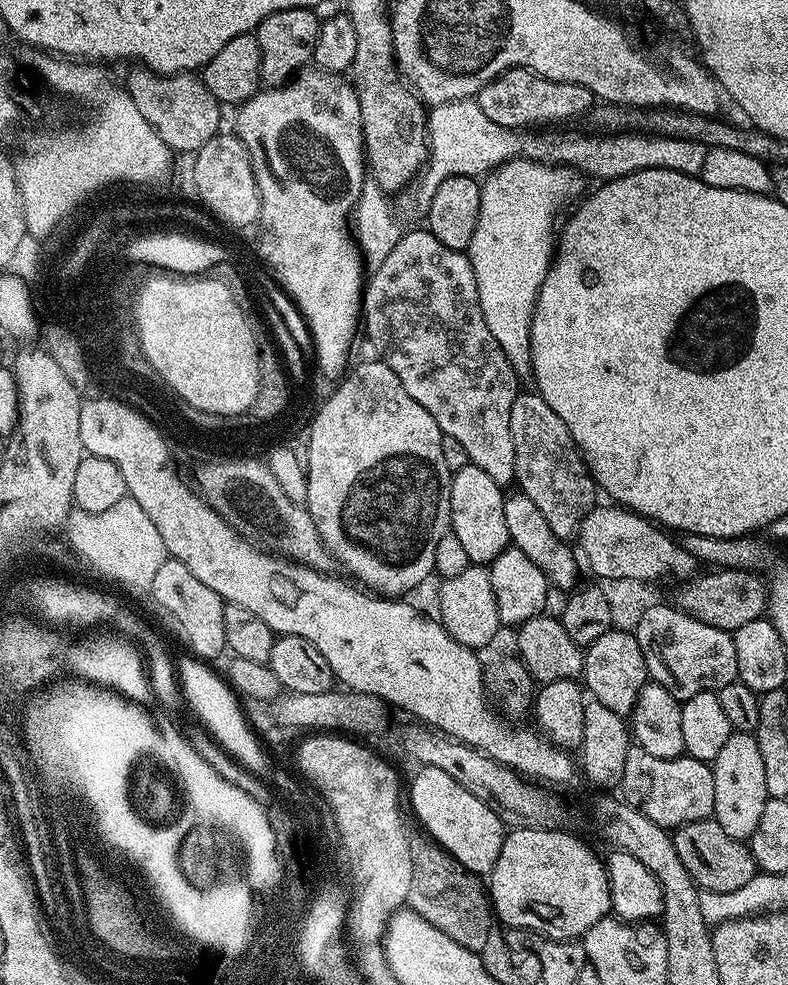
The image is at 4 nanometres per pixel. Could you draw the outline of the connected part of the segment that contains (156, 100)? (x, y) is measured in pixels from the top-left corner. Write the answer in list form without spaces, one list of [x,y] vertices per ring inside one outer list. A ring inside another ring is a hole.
[[[132,66],[128,72],[128,97],[134,102],[138,114],[150,122],[150,126],[166,142],[173,153],[189,152],[195,154],[201,146],[210,142],[221,131],[220,101],[206,90],[203,79],[190,72],[179,72],[173,76],[160,76],[143,66]]]

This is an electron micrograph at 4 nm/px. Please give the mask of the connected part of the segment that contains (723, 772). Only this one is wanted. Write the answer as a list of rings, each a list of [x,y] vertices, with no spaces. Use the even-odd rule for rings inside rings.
[[[733,731],[722,750],[711,761],[714,774],[714,810],[712,816],[730,834],[732,840],[747,841],[758,826],[758,814],[769,800],[766,790],[765,763],[758,742],[752,732]]]

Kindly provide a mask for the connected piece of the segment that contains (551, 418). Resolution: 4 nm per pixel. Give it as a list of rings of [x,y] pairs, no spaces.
[[[520,390],[514,398],[514,406],[510,406],[510,434],[514,438],[515,483],[519,491],[524,492],[526,498],[530,498],[538,505],[538,510],[542,510],[542,518],[550,522],[550,530],[554,530],[559,540],[571,541],[571,536],[573,539],[579,533],[584,516],[597,503],[598,485],[593,480],[591,472],[588,471],[588,465],[584,457],[580,455],[580,450],[576,447],[570,430],[566,430],[566,422],[562,422],[562,418],[558,418],[558,414],[554,414],[554,410],[546,406],[539,392]]]

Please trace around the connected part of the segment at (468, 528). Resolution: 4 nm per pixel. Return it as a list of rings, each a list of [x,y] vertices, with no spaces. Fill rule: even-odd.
[[[472,463],[450,476],[450,531],[462,542],[466,549],[466,558],[473,565],[491,565],[498,554],[509,547],[510,541],[506,530],[506,518],[502,515],[502,506],[506,492],[501,485]]]

